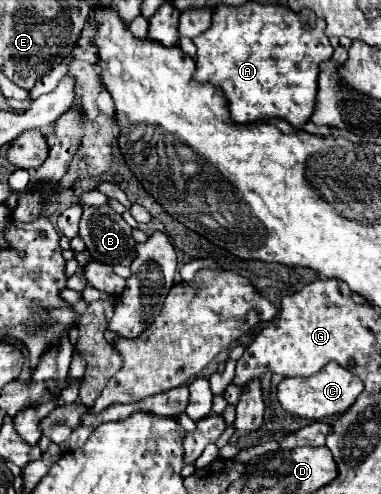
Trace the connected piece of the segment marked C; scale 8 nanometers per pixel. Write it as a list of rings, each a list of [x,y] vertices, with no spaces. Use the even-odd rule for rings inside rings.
[[[331,361],[319,373],[311,377],[283,379],[277,386],[276,398],[287,413],[293,413],[311,421],[321,421],[321,419],[341,415],[343,411],[347,411],[361,393],[363,393],[363,381],[357,375],[351,375],[351,371]]]

